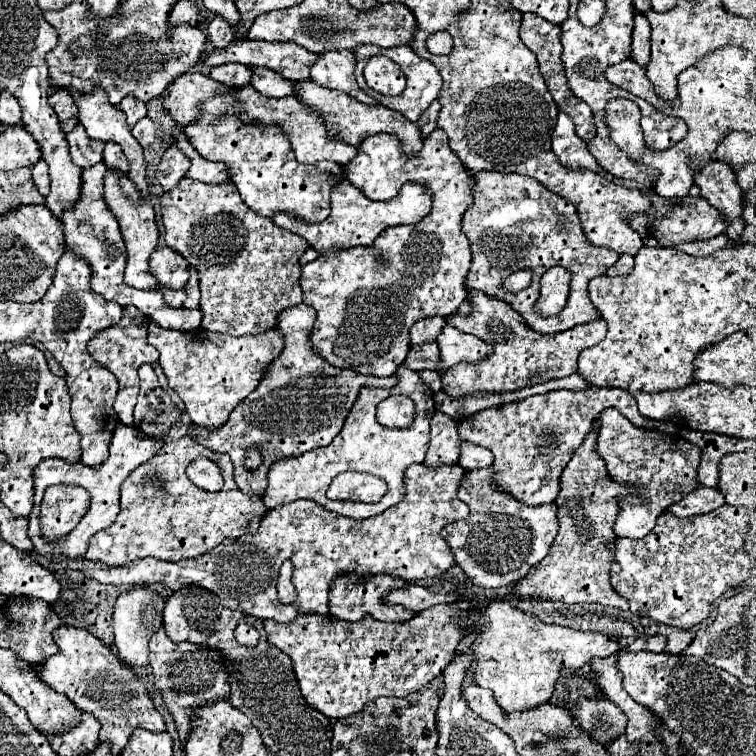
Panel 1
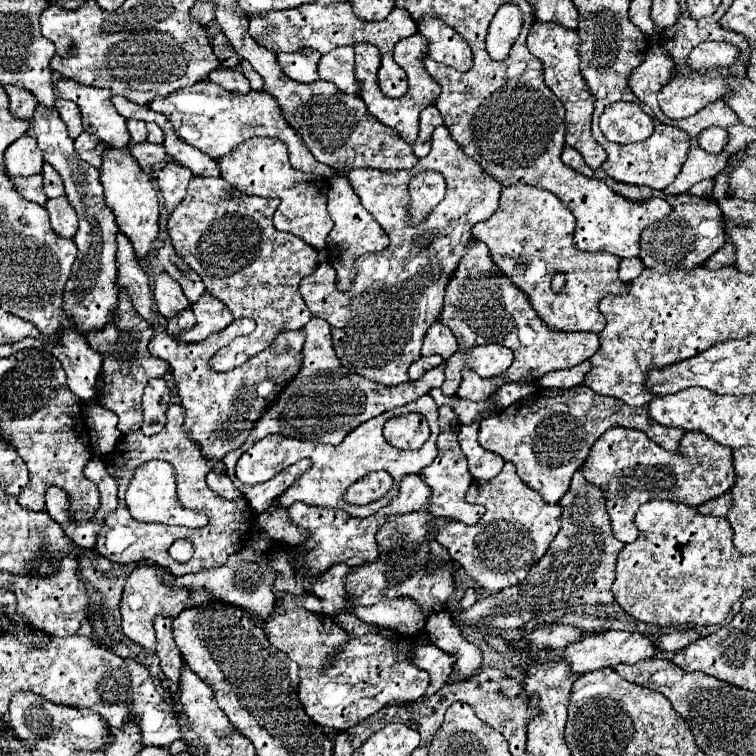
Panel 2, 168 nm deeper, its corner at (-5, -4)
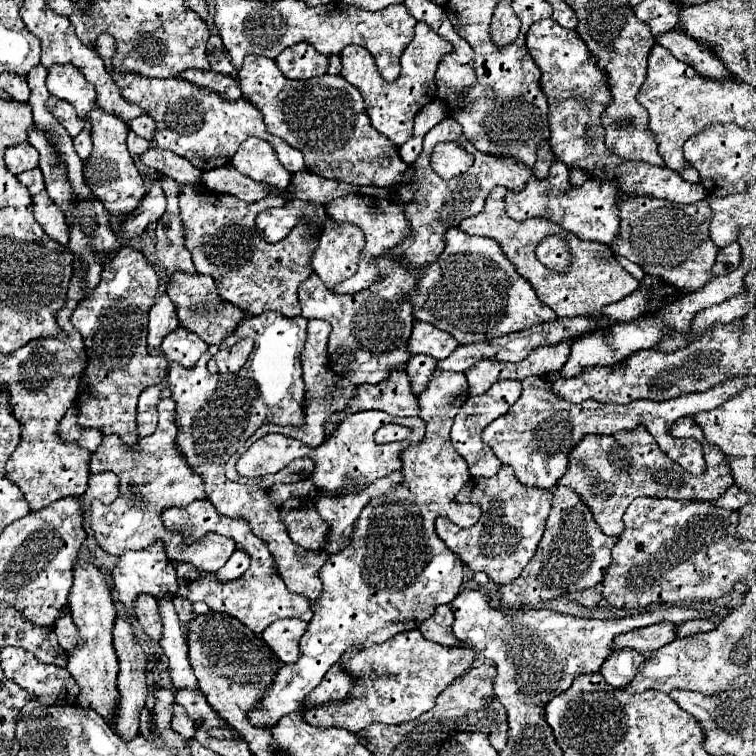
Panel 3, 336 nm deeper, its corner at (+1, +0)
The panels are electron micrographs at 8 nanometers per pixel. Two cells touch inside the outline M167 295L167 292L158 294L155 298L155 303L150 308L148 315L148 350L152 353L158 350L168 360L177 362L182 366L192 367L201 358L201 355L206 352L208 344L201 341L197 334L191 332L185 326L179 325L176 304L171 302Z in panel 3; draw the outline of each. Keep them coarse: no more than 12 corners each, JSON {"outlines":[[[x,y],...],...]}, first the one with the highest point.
{"outlines":[[[158,294],[148,315],[148,350],[179,326],[176,304]],[[179,325],[158,351],[172,362],[192,367],[208,344]]]}

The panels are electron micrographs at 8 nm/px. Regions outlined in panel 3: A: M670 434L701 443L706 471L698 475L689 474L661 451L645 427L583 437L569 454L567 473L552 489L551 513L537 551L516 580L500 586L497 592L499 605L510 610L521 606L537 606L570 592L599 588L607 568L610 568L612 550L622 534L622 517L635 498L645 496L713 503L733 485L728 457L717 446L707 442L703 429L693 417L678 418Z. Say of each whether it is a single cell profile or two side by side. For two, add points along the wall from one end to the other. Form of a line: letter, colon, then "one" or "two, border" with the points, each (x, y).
A: two, border (558, 484), (570, 486), (590, 510), (598, 527), (608, 535), (617, 537)

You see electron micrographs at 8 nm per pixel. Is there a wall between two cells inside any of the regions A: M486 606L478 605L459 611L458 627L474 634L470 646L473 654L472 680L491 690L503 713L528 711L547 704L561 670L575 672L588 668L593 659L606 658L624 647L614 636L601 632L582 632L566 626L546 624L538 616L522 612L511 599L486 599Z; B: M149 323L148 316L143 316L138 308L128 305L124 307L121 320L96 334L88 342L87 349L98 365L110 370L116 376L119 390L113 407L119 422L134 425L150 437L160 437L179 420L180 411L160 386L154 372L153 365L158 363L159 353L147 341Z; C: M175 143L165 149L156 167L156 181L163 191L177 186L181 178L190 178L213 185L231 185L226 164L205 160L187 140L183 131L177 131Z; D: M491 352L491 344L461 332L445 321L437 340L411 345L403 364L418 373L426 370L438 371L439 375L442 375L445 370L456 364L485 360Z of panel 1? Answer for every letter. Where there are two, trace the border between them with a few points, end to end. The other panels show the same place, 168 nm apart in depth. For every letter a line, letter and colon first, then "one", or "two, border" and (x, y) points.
A: one
B: two, border (152, 365), (145, 362), (137, 369), (138, 393), (132, 410), (133, 424)
C: two, border (176, 142), (189, 161), (189, 167), (185, 172), (185, 176)
D: two, border (436, 341), (440, 358), (438, 370)

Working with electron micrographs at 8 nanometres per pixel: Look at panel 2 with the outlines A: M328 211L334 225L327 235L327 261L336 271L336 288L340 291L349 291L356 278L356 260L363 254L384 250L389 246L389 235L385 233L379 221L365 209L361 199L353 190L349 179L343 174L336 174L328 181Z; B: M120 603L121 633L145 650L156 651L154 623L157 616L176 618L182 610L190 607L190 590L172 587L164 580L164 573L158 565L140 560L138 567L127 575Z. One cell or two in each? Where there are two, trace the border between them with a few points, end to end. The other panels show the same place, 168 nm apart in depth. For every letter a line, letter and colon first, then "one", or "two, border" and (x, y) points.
A: one
B: one

